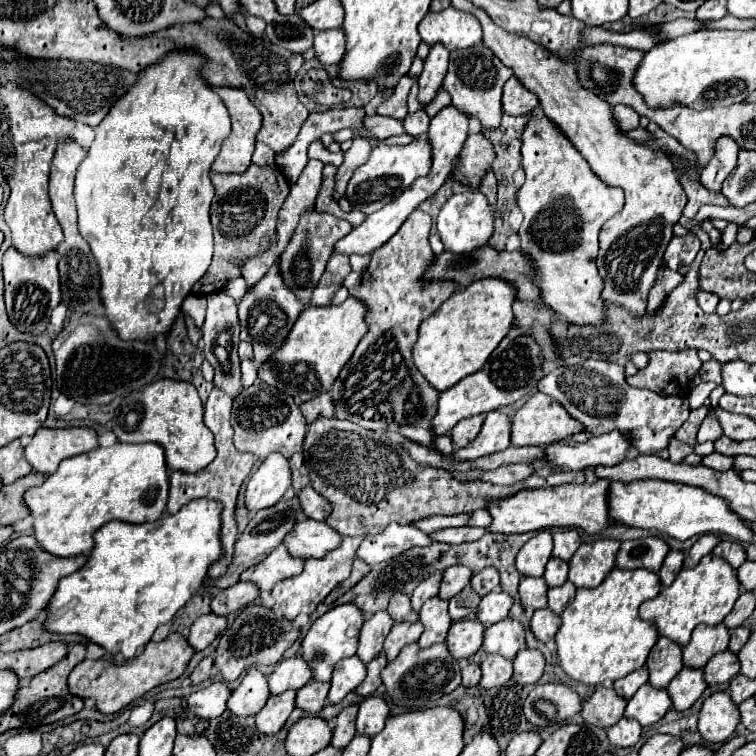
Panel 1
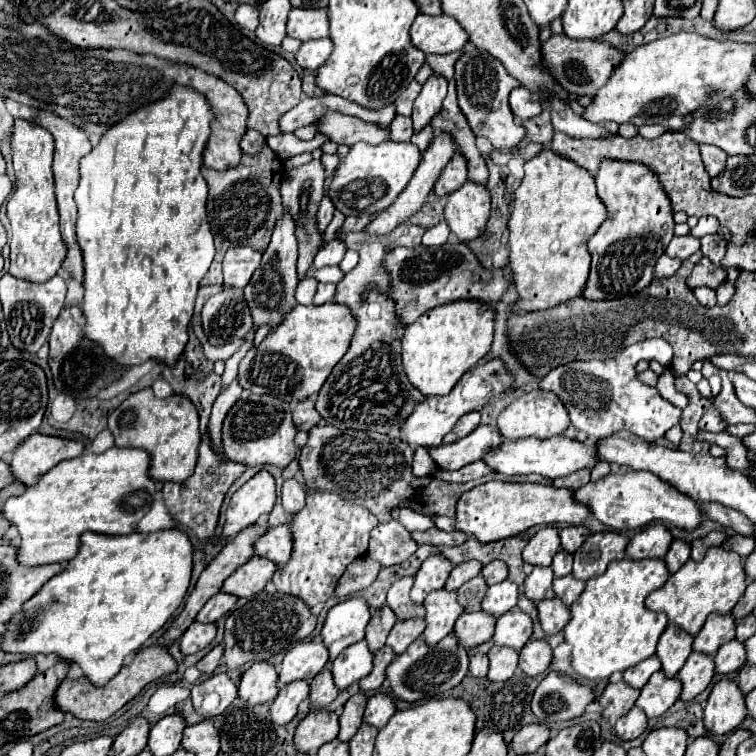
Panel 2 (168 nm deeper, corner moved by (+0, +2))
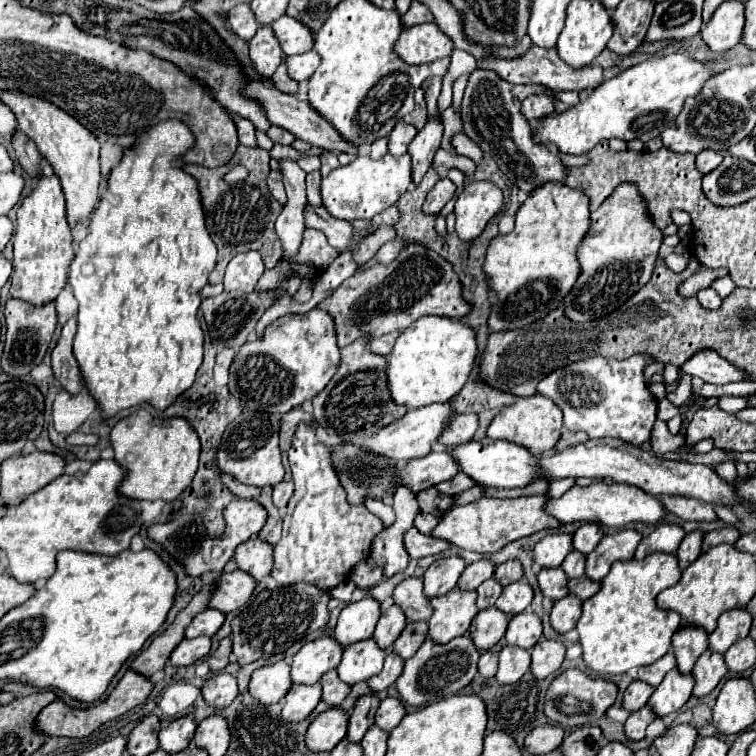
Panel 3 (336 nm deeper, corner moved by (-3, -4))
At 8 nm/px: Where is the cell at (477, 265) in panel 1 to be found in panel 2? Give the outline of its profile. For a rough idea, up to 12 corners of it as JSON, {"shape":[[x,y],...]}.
{"shape":[[463,242],[385,258],[405,324],[463,298],[499,302],[505,268]]}

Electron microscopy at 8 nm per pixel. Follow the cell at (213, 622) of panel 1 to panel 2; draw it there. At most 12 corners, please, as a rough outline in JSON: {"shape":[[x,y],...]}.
{"shape":[[193,622],[181,636],[181,652],[195,654],[211,644],[217,624]]}

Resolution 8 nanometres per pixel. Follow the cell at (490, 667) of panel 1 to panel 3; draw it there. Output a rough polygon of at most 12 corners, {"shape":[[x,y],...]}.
{"shape":[[518,646],[500,650],[496,680],[514,684],[530,668],[530,652]]}

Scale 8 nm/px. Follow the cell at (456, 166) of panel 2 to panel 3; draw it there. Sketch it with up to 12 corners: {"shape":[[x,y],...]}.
{"shape":[[448,178],[438,180],[422,206],[424,214],[440,214],[452,200],[454,186]]}

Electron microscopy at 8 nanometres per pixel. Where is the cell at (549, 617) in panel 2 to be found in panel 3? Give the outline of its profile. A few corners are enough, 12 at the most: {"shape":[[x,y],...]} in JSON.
{"shape":[[578,598],[556,600],[550,616],[558,634],[572,630],[580,618]]}

